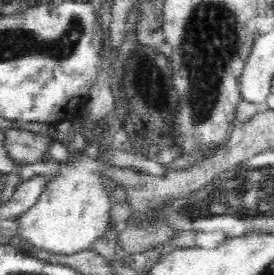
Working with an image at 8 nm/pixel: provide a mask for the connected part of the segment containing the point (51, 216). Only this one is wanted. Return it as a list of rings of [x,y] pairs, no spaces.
[[[70,153],[69,161],[65,164],[59,164],[57,172],[51,177],[51,180],[46,184],[45,190],[40,193],[35,204],[21,213],[18,221],[18,235],[24,237],[26,241],[30,241],[33,246],[38,247],[38,251],[50,251],[50,255],[74,255],[79,251],[91,249],[90,245],[94,241],[99,240],[101,236],[109,228],[110,223],[110,192],[104,188],[102,177],[104,177],[104,166],[98,158],[90,158],[85,154]]]

